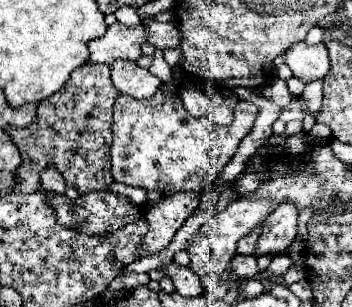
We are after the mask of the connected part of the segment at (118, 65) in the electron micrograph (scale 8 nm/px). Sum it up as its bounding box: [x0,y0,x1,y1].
[112,60,162,98]

